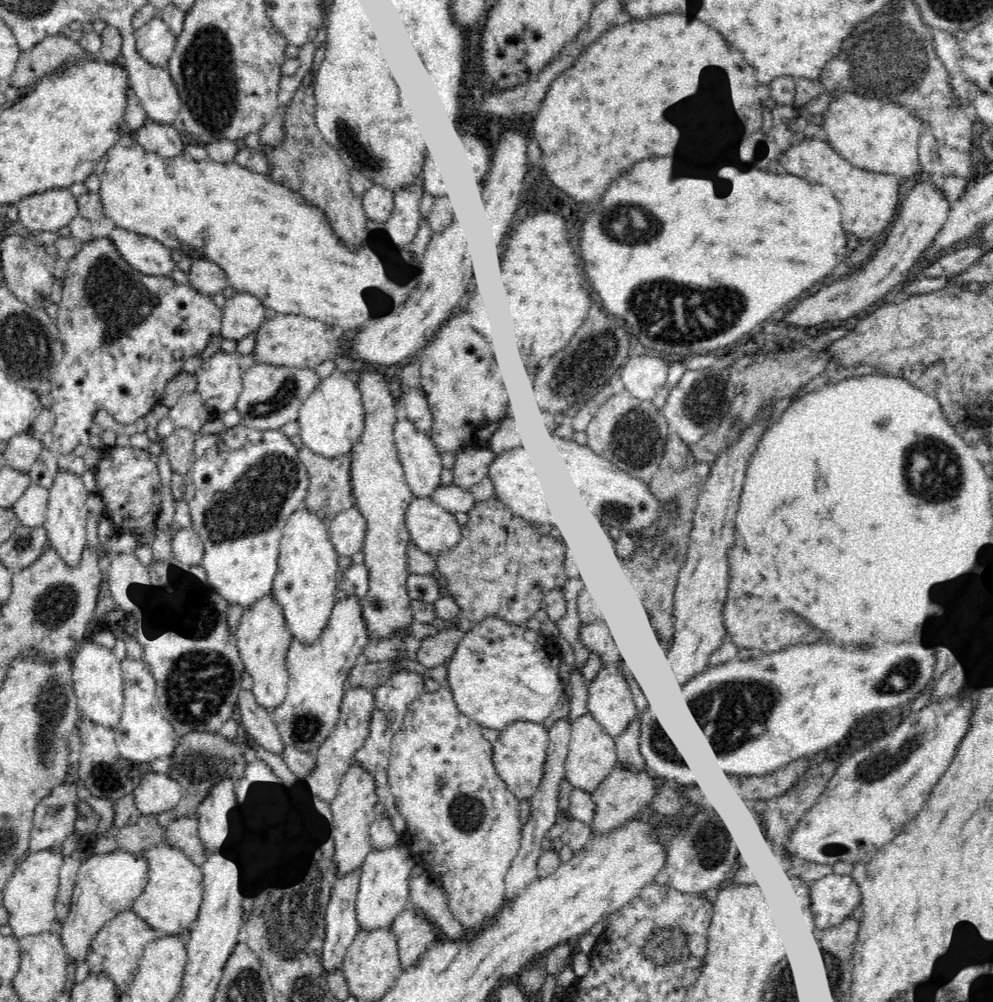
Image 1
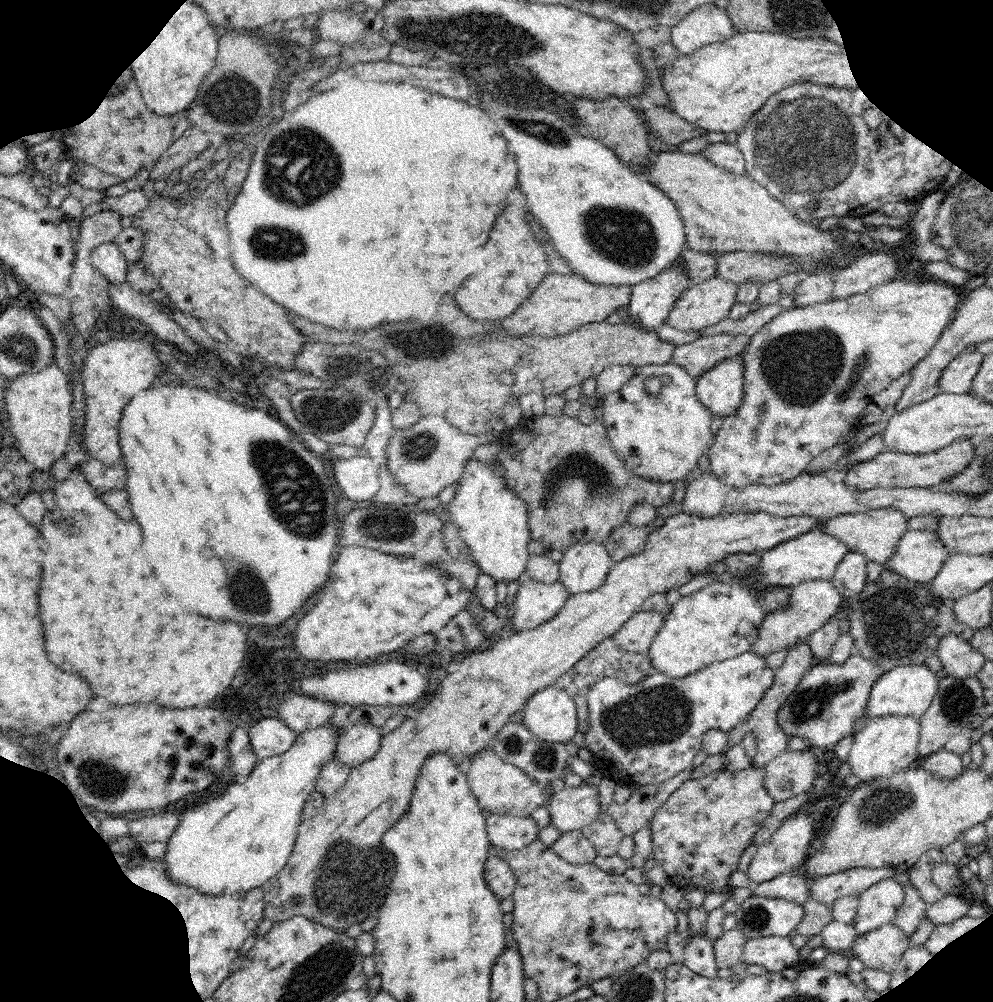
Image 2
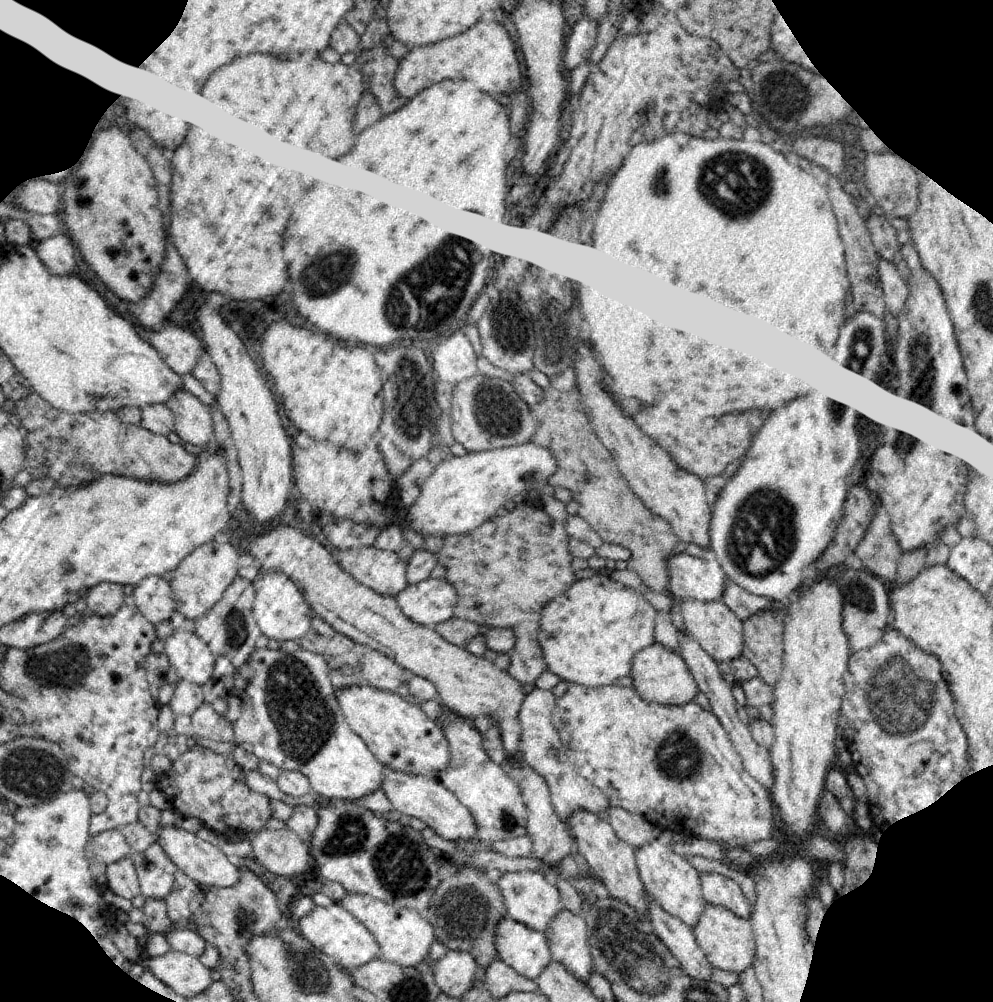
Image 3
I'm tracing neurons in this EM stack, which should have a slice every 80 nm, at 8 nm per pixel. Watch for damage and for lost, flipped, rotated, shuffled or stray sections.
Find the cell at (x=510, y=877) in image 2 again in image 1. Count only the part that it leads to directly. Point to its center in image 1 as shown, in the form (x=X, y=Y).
(x=205, y=277)

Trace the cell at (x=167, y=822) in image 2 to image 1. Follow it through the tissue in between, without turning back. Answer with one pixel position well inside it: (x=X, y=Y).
(x=468, y=4)

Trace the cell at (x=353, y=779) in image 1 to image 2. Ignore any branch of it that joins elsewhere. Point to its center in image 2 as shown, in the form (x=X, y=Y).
(x=890, y=468)

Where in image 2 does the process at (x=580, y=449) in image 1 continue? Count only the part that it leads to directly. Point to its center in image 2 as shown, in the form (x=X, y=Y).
(x=490, y=519)

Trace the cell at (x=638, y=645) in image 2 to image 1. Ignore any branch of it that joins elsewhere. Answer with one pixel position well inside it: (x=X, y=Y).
(x=347, y=531)

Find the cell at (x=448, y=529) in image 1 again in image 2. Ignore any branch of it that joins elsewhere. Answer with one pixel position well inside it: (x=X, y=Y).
(x=584, y=566)

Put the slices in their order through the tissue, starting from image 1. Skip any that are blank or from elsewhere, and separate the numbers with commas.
1, 3, 2

